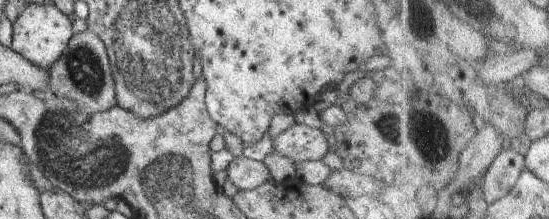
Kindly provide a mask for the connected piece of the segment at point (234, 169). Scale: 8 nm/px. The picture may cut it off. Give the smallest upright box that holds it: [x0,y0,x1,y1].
[227,157,271,190]

